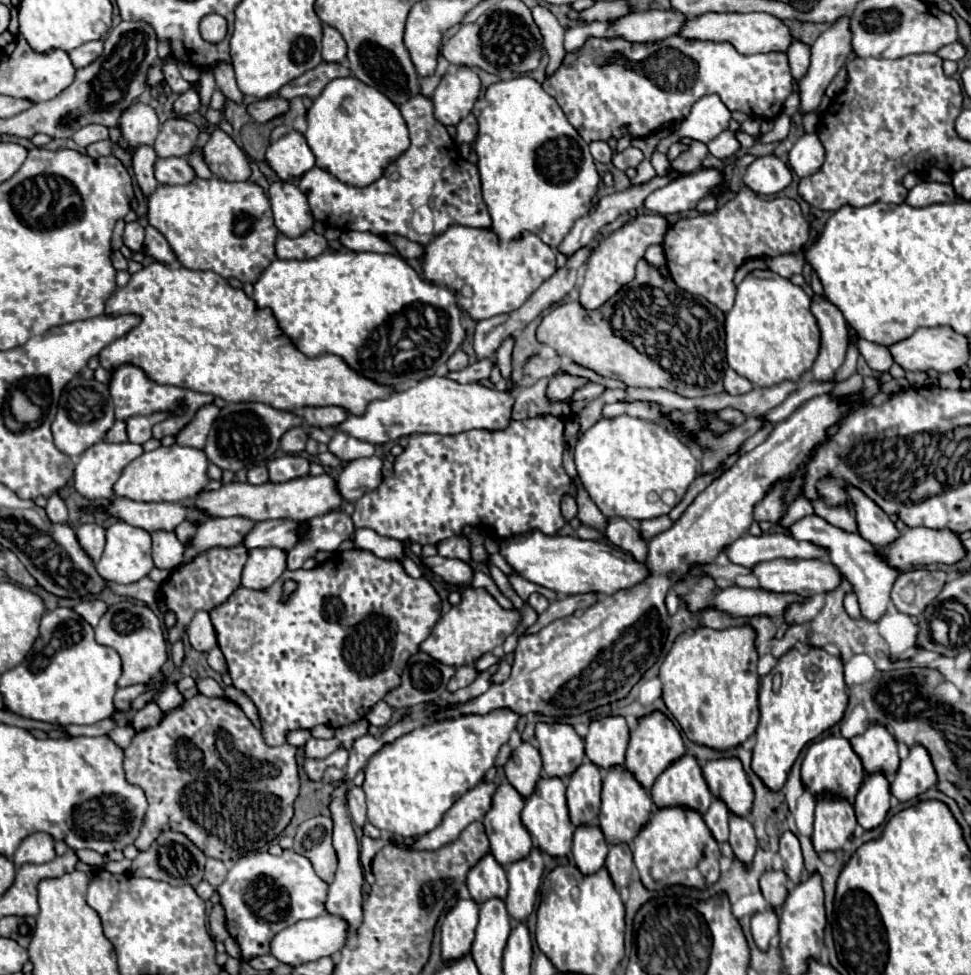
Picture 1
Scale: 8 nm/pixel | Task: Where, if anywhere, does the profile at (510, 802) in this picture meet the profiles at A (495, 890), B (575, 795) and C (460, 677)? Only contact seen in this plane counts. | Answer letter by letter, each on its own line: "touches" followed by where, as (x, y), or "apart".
A: touches (496, 860)
B: apart
C: apart

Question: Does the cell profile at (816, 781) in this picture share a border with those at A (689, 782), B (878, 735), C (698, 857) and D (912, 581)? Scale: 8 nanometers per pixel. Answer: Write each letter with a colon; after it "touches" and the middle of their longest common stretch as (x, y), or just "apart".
A: apart
B: touches (858, 757)
C: apart
D: apart

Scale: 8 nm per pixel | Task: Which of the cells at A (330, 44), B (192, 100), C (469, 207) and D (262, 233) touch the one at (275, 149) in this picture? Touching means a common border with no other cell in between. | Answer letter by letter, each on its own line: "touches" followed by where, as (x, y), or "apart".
A: apart
B: apart
C: touches (305, 172)
D: apart

